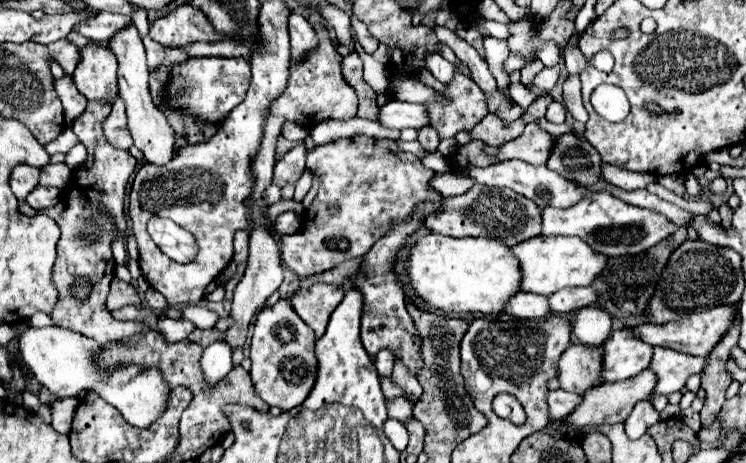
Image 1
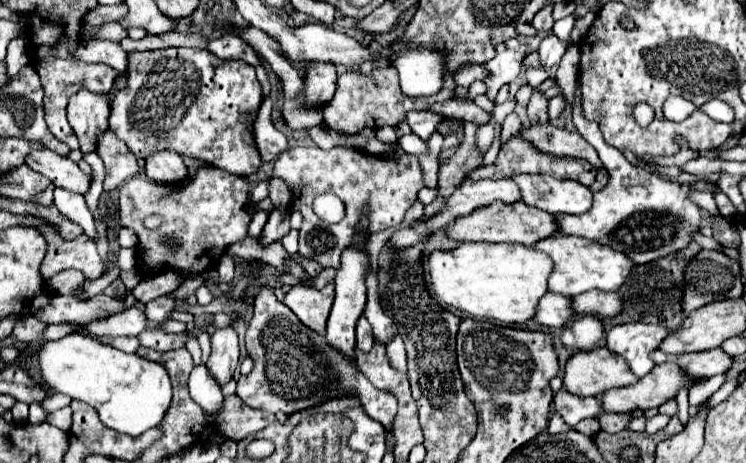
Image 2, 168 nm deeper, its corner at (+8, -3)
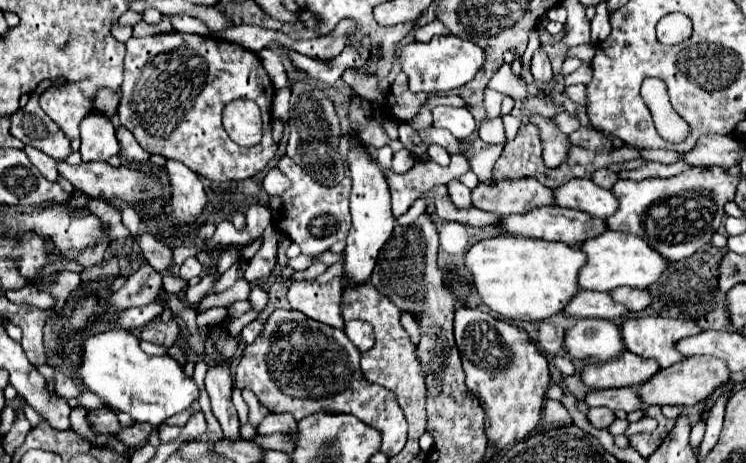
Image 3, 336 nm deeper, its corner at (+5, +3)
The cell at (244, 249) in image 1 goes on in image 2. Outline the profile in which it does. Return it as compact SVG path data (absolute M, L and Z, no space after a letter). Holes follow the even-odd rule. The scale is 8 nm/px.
M223 255L221 257L221 263L217 265L217 271L219 271L221 281L231 283L233 281L233 275L235 275L235 259L231 255Z

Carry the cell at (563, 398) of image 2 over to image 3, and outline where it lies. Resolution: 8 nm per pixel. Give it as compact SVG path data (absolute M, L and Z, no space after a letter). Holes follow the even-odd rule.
M632 387L592 391L586 397L586 405L590 405L590 407L608 407L608 409L624 409L626 413L644 409L644 403L642 403L638 391L632 389Z

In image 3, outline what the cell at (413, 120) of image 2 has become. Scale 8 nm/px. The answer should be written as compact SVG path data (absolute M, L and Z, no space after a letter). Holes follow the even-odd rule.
M436 107L434 127L448 129L458 139L468 139L476 131L476 121L466 107Z

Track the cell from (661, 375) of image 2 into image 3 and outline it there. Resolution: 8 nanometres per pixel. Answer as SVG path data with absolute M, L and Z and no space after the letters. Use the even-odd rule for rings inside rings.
M688 357L680 365L672 365L656 373L648 385L640 385L640 397L644 397L646 405L684 405L692 407L706 401L718 387L730 381L730 369L722 359L716 357Z

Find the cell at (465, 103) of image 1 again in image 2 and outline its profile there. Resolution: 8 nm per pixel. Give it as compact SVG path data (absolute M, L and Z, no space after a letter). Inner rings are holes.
M445 117L437 125L437 133L441 133L443 137L447 137L447 135L455 135L461 127L463 127L463 119L449 119L449 117Z

